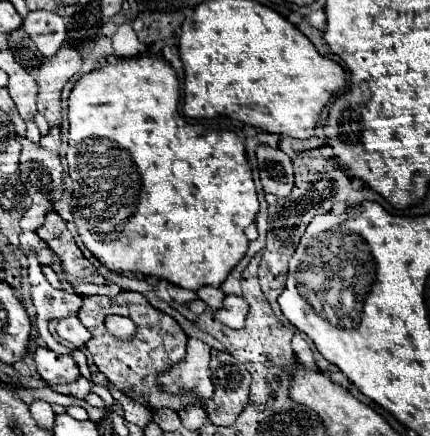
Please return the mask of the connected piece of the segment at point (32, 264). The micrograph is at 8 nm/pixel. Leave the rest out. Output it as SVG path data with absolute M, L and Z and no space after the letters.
M34 252L28 254L28 280L32 286L32 304L36 310L36 326L40 330L40 338L46 342L46 346L52 352L58 354L72 354L70 348L62 346L60 342L54 342L52 334L48 332L48 322L52 318L64 318L68 314L76 314L82 306L82 298L70 292L62 292L62 290L54 290L48 280L44 278L42 270L40 270L40 262L36 258Z

